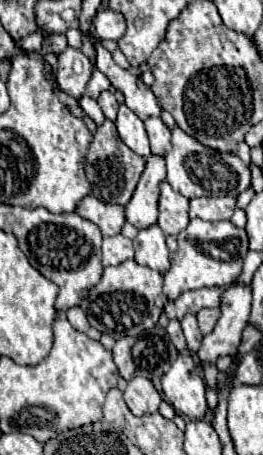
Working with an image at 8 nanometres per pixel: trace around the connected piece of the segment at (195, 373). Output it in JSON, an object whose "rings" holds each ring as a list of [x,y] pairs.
{"rings":[[[190,353],[178,355],[170,371],[162,377],[162,391],[174,411],[188,419],[204,419],[208,411],[206,383],[200,365]]]}

